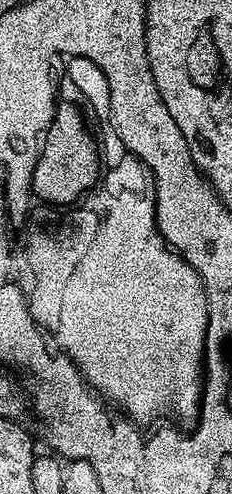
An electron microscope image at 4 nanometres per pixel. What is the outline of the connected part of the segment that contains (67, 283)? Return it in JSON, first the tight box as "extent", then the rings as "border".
{"extent":[26,163,208,425],"border":[[[120,163],[116,171],[108,175],[108,187],[102,188],[98,197],[86,201],[84,211],[76,215],[74,222],[64,223],[64,227],[54,233],[26,235],[26,245],[26,261],[36,267],[36,288],[32,290],[36,299],[32,299],[32,311],[36,311],[36,319],[40,319],[44,327],[52,327],[52,331],[56,331],[56,339],[60,339],[60,343],[64,343],[64,347],[68,347],[68,351],[76,355],[76,363],[80,363],[82,377],[89,387],[113,408],[121,407],[125,411],[121,412],[137,425],[152,423],[155,419],[166,418],[167,415],[173,415],[176,419],[195,420],[200,413],[204,381],[204,342],[208,324],[206,289],[196,270],[180,255],[170,253],[164,239],[156,239],[156,231],[152,231],[152,179],[148,179],[148,171],[144,171],[140,163]]]}

